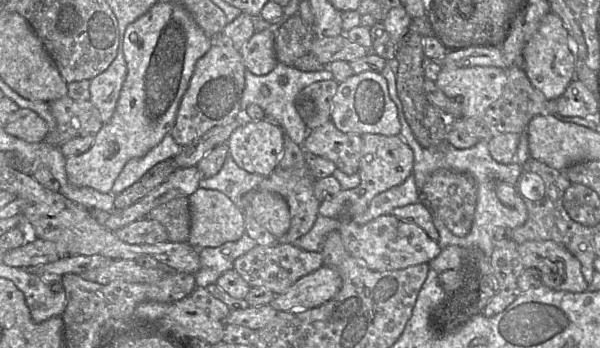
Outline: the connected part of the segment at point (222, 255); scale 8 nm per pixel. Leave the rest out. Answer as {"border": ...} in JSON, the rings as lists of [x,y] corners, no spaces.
{"border":[[[246,233],[232,242],[226,242],[219,247],[203,248],[198,251],[200,268],[194,274],[196,286],[206,288],[216,284],[217,279],[225,272],[233,269],[234,261],[247,253],[257,243]]]}

